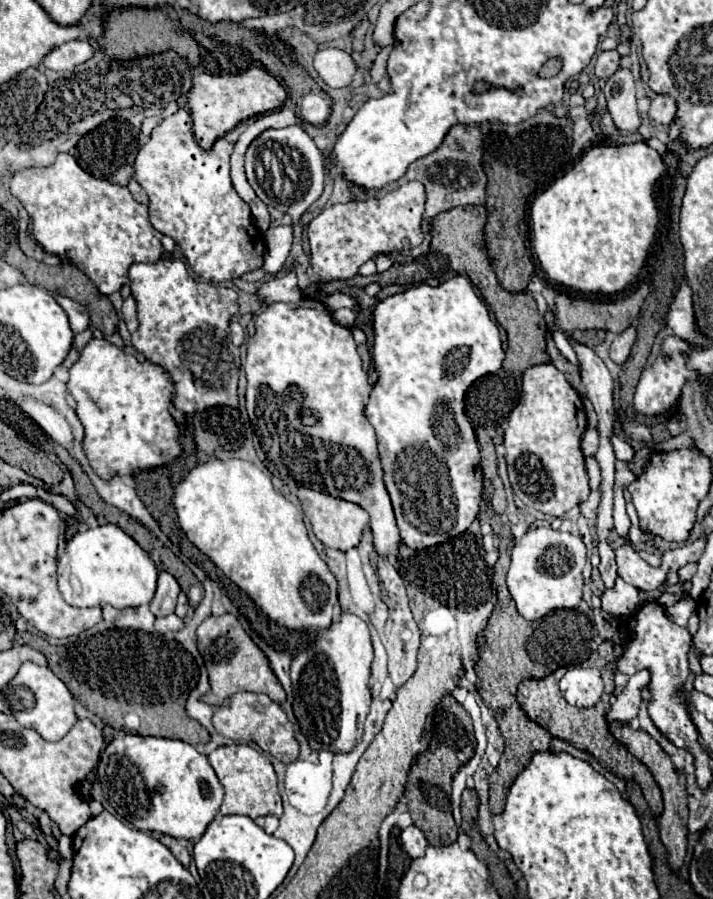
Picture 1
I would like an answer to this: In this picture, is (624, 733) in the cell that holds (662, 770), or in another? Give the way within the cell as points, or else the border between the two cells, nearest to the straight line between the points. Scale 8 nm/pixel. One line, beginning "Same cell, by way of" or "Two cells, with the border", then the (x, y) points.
Same cell, by way of (646, 747)

